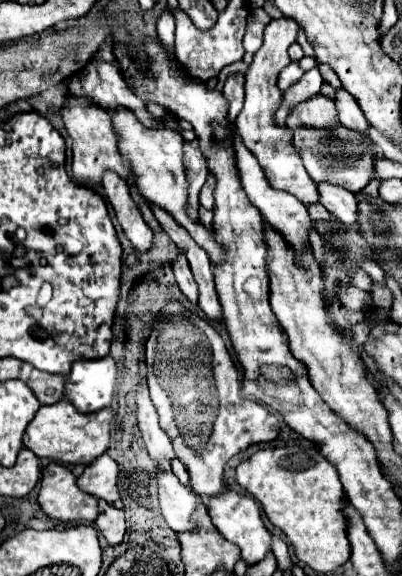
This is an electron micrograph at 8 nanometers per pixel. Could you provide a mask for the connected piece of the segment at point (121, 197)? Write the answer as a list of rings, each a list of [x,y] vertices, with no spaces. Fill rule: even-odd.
[[[106,171],[102,177],[102,185],[104,185],[106,197],[108,197],[124,233],[126,233],[126,237],[134,245],[134,249],[148,251],[152,245],[152,231],[144,223],[136,203],[130,197],[128,181],[118,177],[114,171]]]

